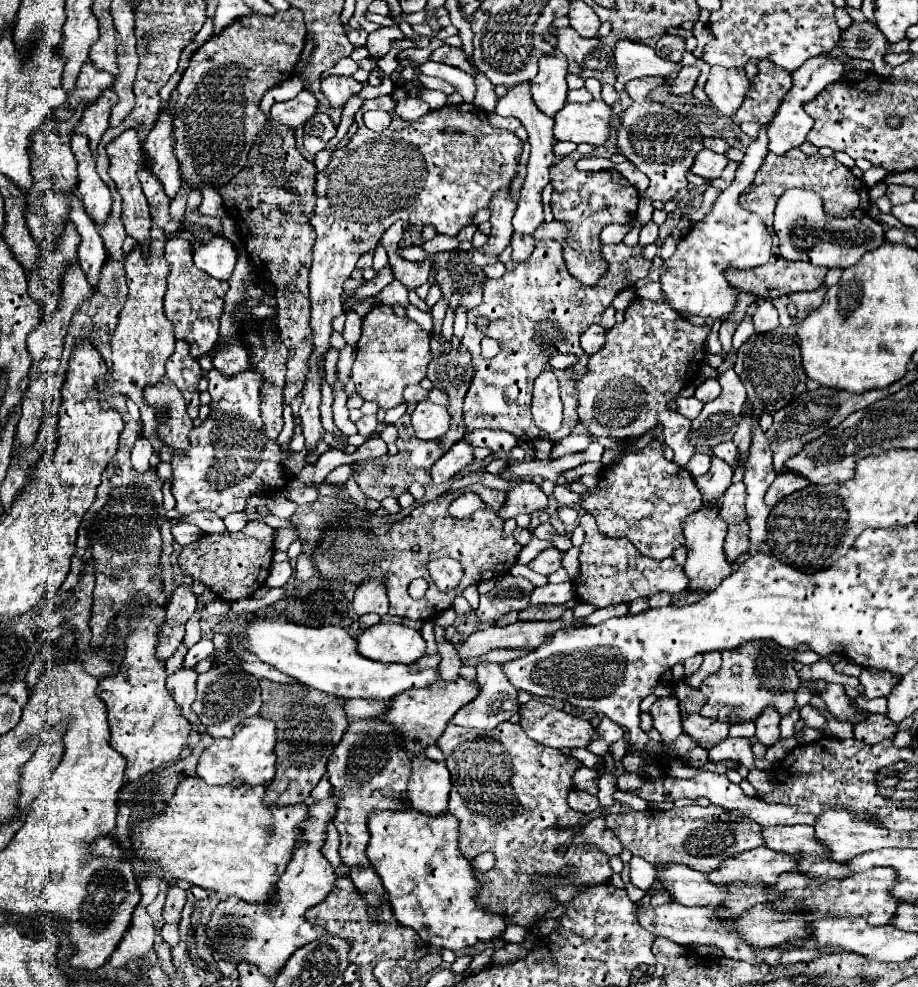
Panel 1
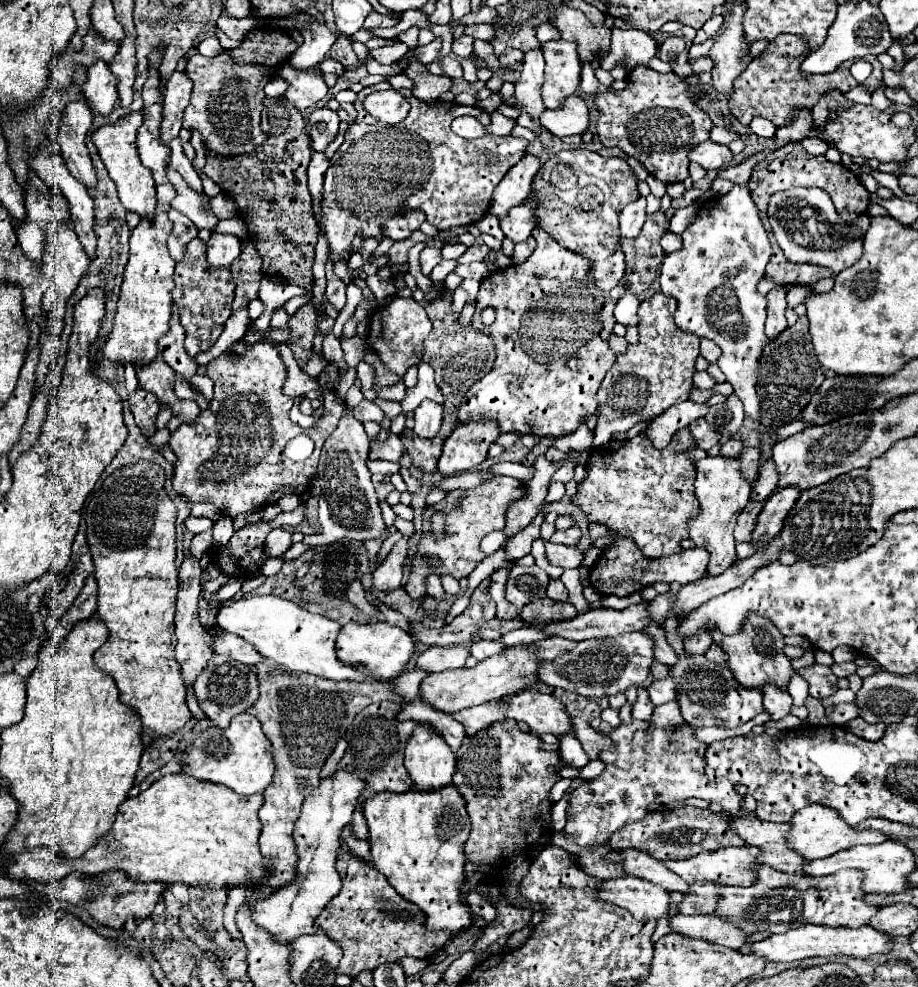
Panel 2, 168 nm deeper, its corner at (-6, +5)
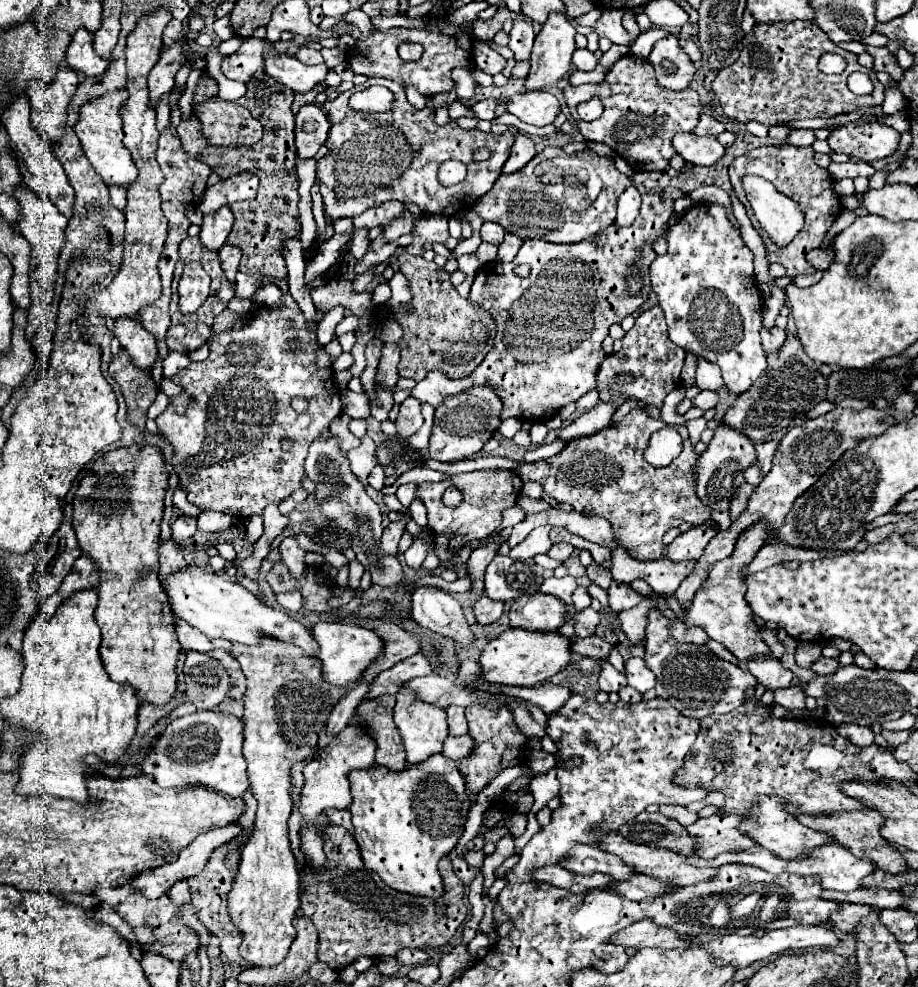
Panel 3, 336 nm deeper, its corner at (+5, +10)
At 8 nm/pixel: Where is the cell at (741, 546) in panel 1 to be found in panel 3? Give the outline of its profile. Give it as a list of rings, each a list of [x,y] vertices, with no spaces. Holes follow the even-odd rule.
[[[744,482],[744,484],[736,490],[736,494],[734,494],[732,502],[730,502],[730,518],[732,518],[732,520],[736,520],[736,518],[744,512],[744,508],[746,508],[748,498],[750,498],[752,492],[754,492],[754,486],[750,486],[748,482]]]

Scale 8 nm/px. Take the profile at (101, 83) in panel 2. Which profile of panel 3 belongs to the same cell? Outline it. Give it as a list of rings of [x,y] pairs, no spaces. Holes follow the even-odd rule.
[[[78,28],[78,32],[72,36],[66,50],[66,64],[84,76],[100,76],[108,66],[108,62],[94,52],[92,34],[86,28]]]

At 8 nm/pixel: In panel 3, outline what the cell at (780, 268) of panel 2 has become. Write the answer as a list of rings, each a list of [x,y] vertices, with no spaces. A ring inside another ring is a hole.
[[[784,144],[784,146],[762,146],[762,148],[756,148],[756,150],[746,152],[740,158],[736,158],[730,164],[728,174],[730,174],[732,188],[738,194],[742,192],[742,176],[754,174],[754,176],[766,178],[768,182],[772,182],[776,186],[776,190],[780,190],[782,194],[786,194],[792,200],[800,202],[800,208],[804,210],[804,228],[800,230],[800,234],[788,246],[784,246],[784,248],[776,246],[762,230],[760,230],[760,236],[762,236],[762,240],[766,244],[766,258],[768,258],[768,262],[782,264],[790,278],[794,278],[798,274],[814,274],[816,270],[806,262],[806,254],[820,246],[820,242],[826,236],[826,230],[830,228],[834,218],[842,212],[842,206],[840,206],[840,198],[832,192],[832,182],[834,182],[832,176],[828,174],[828,170],[820,168],[814,162],[812,146],[796,148],[796,146]]]

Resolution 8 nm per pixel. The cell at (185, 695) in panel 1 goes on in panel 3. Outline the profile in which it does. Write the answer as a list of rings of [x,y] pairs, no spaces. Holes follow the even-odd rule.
[[[160,540],[160,574],[170,574],[174,570],[180,570],[187,566],[182,550],[176,546],[176,542],[170,540]]]

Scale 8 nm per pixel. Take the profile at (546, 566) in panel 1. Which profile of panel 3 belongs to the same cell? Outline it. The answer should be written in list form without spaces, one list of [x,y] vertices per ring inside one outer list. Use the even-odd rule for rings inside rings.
[[[558,542],[558,544],[554,544],[552,548],[550,548],[550,552],[548,552],[548,556],[550,558],[556,558],[556,560],[566,560],[570,554],[574,552],[574,546],[572,544],[566,544],[566,542]]]

